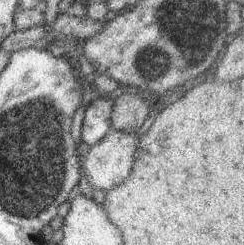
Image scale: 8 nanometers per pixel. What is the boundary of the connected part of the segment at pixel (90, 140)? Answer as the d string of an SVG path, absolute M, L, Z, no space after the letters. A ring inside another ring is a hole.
M104 95L89 103L85 111L85 118L81 119L82 124L82 141L90 147L103 139L112 129L111 116L113 113L113 100L106 98Z

